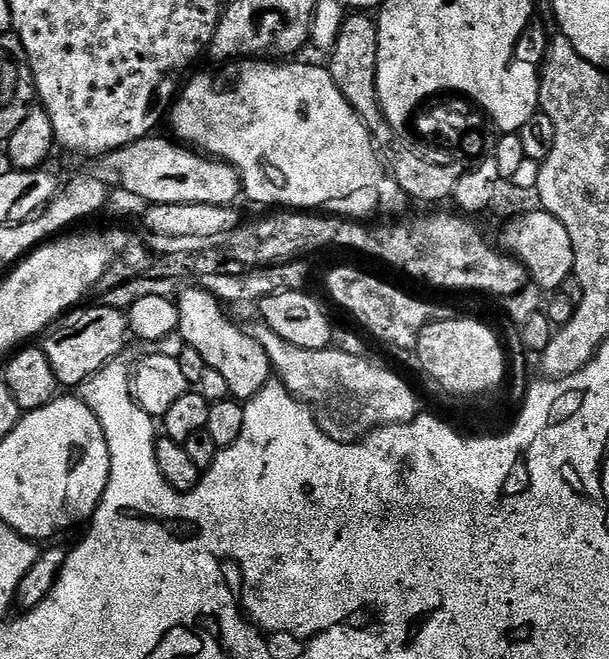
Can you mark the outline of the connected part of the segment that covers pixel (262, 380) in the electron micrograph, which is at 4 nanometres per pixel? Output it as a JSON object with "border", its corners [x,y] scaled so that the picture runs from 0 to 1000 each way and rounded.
{"border":[[[317,434],[294,445],[296,492],[292,508],[302,514],[307,527],[325,531],[332,537],[332,549],[345,561],[358,561],[374,587],[376,602],[396,610],[415,607],[443,580],[448,569],[447,551],[430,531],[430,525],[407,508],[399,496],[392,498],[373,480],[369,463],[351,446],[337,437]]]}

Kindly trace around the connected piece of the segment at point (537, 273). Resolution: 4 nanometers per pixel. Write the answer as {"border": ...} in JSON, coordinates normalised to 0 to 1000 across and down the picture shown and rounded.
{"border":[[[892,319],[867,322],[862,328],[847,328],[828,346],[818,370],[833,387],[841,388],[846,395],[854,396],[854,402],[864,408],[869,416],[872,429],[882,431],[895,445],[911,445],[929,426],[933,419],[941,417],[939,405],[943,404],[943,367],[936,367],[936,355],[929,355],[929,343],[910,331],[910,325]]]}

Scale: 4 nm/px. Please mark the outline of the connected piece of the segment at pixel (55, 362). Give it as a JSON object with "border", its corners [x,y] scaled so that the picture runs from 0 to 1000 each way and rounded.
{"border":[[[138,467],[110,475],[71,511],[69,527],[76,543],[82,543],[82,561],[89,561],[94,584],[112,592],[130,590],[161,561],[199,539],[204,520],[213,516],[209,478],[195,467]]]}

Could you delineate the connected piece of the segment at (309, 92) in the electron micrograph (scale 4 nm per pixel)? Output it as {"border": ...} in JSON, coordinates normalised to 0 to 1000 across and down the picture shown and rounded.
{"border":[[[388,94],[369,102],[374,105],[358,111],[356,115],[319,117],[304,134],[300,129],[292,150],[279,164],[282,194],[289,199],[286,202],[287,211],[310,225],[320,225],[381,250],[394,267],[394,284],[399,296],[409,297],[420,310],[460,310],[453,313],[466,319],[517,319],[525,325],[576,331],[586,337],[603,335],[606,332],[603,328],[655,329],[658,326],[655,322],[663,314],[672,314],[672,300],[660,288],[660,282],[654,282],[654,276],[640,267],[626,232],[614,223],[612,214],[598,209],[604,206],[604,199],[594,179],[588,179],[588,173],[578,165],[575,155],[568,155],[568,149],[562,149],[562,137],[555,137],[555,131],[548,131],[548,118],[539,111],[537,102],[525,99],[524,103],[519,97],[479,96],[486,94]]]}

